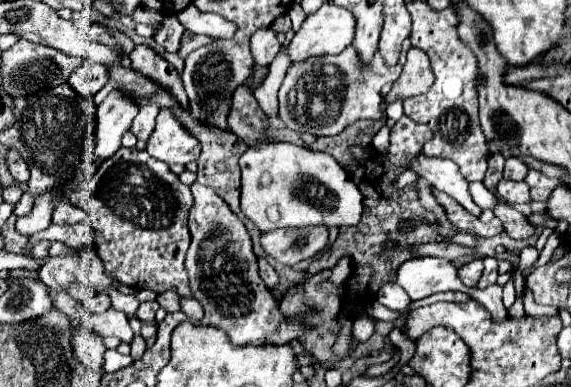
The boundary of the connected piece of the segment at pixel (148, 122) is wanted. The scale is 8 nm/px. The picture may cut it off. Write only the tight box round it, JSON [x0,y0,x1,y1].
[132,103,158,141]

